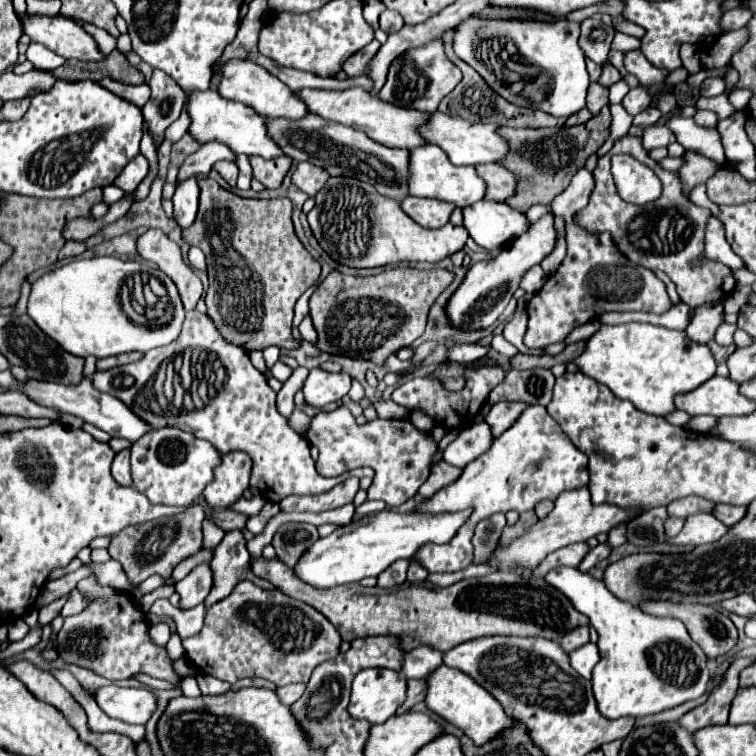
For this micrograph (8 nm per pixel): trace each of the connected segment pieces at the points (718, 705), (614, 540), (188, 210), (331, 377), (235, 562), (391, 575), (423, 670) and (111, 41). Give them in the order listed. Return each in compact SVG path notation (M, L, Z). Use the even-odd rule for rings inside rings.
M754 657L734 661L730 665L730 669L724 673L724 681L712 691L708 701L702 703L700 707L688 711L680 719L682 727L686 727L690 733L694 733L694 731L700 731L702 727L708 727L708 725L726 725L730 703L732 703L734 693L738 689L738 675L750 663L754 663Z
M628 521L620 523L618 527L614 527L614 529L608 533L608 543L610 543L612 547L618 547L618 545L624 545L624 543L626 543L626 523L628 523Z
M188 179L180 185L176 185L176 193L172 197L172 201L174 201L174 219L182 229L190 227L196 219L198 193L200 193L200 189L198 189L196 179Z
M316 367L304 381L304 399L312 407L324 407L340 401L350 391L350 383L352 379L348 373L328 373Z
M238 529L228 531L218 543L210 569L214 575L214 585L208 597L204 599L206 609L226 599L238 585L238 581L252 581L256 585L262 583L262 579L258 579L250 569L250 553L246 549L246 539Z
M400 559L398 563L390 565L386 571L382 571L382 575L378 575L378 587L398 587L406 581L406 571L408 571L410 559Z
M416 647L404 653L400 671L406 679L424 679L440 665L442 665L442 651L436 651L432 647Z
M82 25L82 27L86 32L94 37L94 41L98 43L98 47L100 47L102 55L108 55L110 51L114 51L114 49L116 49L116 39L114 39L108 31L102 31L102 29L94 27L94 25Z

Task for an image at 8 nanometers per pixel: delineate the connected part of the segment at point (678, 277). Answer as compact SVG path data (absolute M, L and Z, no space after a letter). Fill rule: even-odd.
M628 135L614 143L614 147L598 159L598 167L594 169L596 189L590 197L590 203L584 211L578 213L578 223L586 227L590 233L608 231L614 237L618 249L634 263L642 263L646 269L660 269L664 271L676 285L680 299L696 309L704 303L720 301L722 297L734 291L734 275L722 263L702 263L696 267L696 259L702 255L704 249L704 233L706 233L706 219L710 219L710 211L704 207L694 205L686 195L682 195L682 179L678 179L676 171L662 169L658 162L650 158L648 151L642 147L642 137ZM616 153L630 153L645 165L649 166L662 179L664 191L662 197L654 203L644 207L632 205L620 199L612 173L610 173L610 157Z

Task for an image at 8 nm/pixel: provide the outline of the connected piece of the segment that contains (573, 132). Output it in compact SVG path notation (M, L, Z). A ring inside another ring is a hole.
M602 107L602 111L590 121L576 127L544 127L544 129L514 129L514 127L498 127L498 135L510 141L510 151L506 153L506 161L498 161L498 165L514 171L518 175L518 191L506 199L510 207L520 213L526 213L532 205L550 205L550 201L562 193L576 171L584 167L584 161L590 153L596 153L602 143L610 135L610 107Z

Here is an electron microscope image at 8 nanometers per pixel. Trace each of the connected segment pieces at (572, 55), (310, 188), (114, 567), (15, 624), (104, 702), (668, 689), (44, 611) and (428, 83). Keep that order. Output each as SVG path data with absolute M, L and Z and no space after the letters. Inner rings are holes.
M470 15L470 19L464 19L458 27L454 27L454 53L474 67L482 79L488 81L488 85L502 95L506 101L520 105L520 107L530 107L530 109L540 109L544 113L550 113L554 117L570 117L572 113L580 111L586 105L586 91L588 91L588 71L586 71L586 61L584 61L584 51L578 45L580 37L580 23L574 21L534 21L534 19L482 19L478 15ZM478 39L510 39L514 47L518 47L518 59L522 59L522 67L514 71L514 95L510 95L510 87L506 87L506 71L502 75L494 75L482 59L476 57L478 53Z
M298 163L294 175L292 175L292 183L296 187L300 187L304 193L308 193L310 197L316 195L316 191L328 181L328 173L312 163Z
M110 559L108 563L96 565L90 563L90 575L94 575L96 581L100 581L100 587L114 587L114 589L122 589L122 591L134 591L134 585L128 583L122 567L118 561Z
M14 619L8 625L8 641L20 641L20 639L26 637L28 631L30 631L30 627L22 619Z
M108 685L96 691L96 703L106 715L114 719L122 719L134 725L146 725L156 711L158 697L150 689L124 689Z
M556 567L546 575L546 581L562 591L574 607L584 613L590 619L590 625L598 631L598 649L600 649L600 663L592 669L592 689L594 699L598 705L598 711L608 719L618 717L646 717L660 711L666 711L670 707L676 707L680 703L686 703L690 699L698 699L706 693L710 671L708 671L708 657L704 651L690 639L686 627L682 621L672 617L654 617L632 603L626 603L612 595L612 591L604 585L604 581L594 579L590 573L582 573L574 567Z
M69 594L52 602L51 604L39 609L38 623L42 626L50 623L60 613L65 602L68 600Z
M436 39L436 41L430 41L422 47L412 47L410 51L406 51L406 55L400 55L398 59L394 59L394 63L390 65L390 71L388 71L386 85L382 87L378 97L382 101L388 101L398 107L434 113L438 109L440 101L450 91L454 91L454 87L460 81L462 81L460 69L446 57L442 39Z

